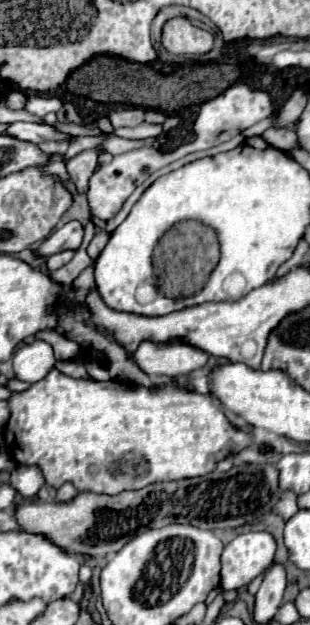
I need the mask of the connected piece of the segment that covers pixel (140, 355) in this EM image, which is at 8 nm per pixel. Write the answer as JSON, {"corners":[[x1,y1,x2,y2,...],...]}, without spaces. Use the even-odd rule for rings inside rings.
{"corners":[[142,341,136,351,128,355,146,375,168,379,186,375,208,363,208,353,202,349,192,349,192,345,184,345,184,341,164,341,164,345]]}

